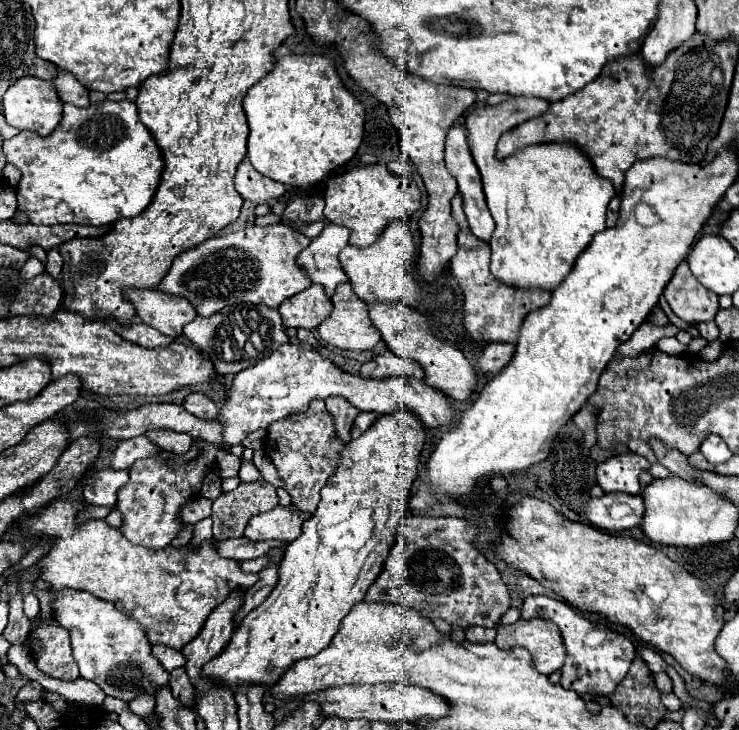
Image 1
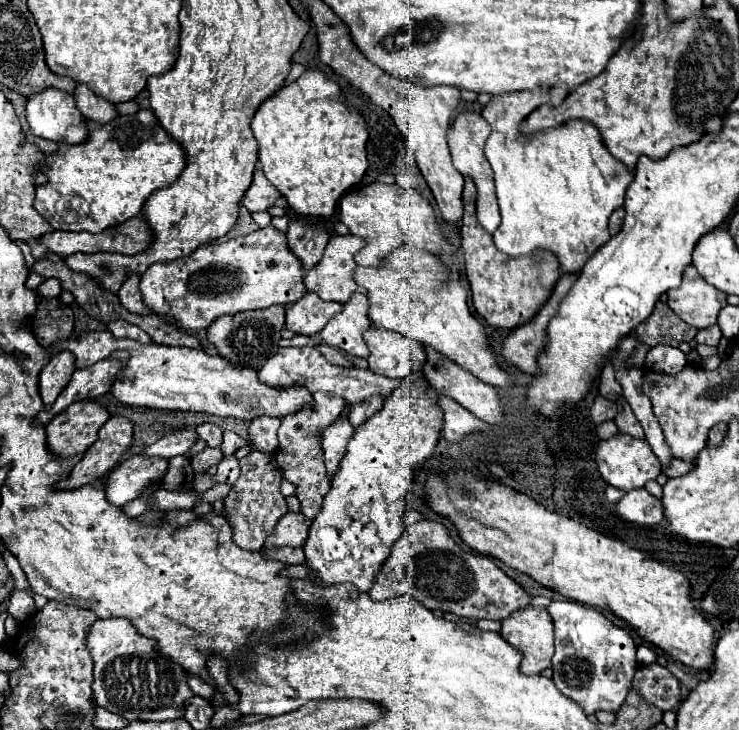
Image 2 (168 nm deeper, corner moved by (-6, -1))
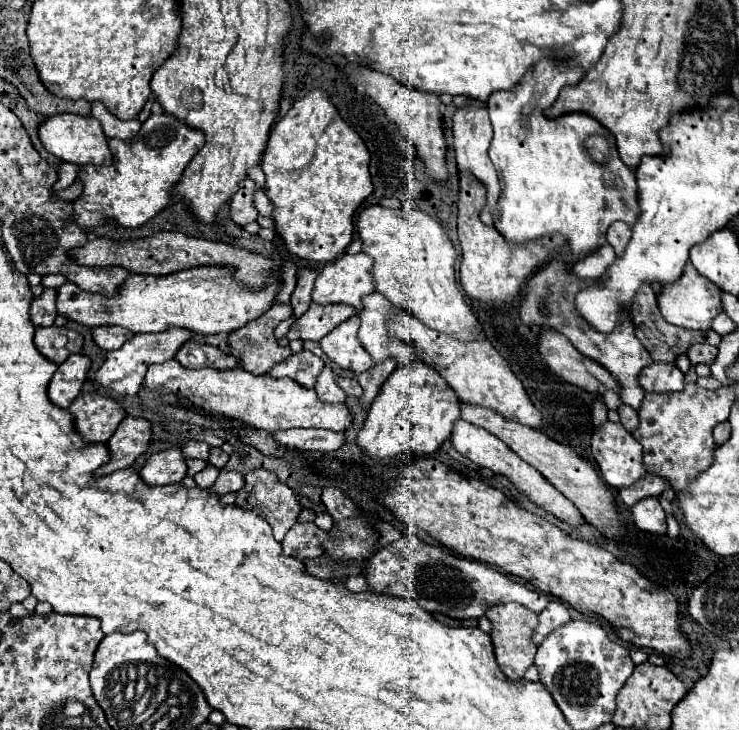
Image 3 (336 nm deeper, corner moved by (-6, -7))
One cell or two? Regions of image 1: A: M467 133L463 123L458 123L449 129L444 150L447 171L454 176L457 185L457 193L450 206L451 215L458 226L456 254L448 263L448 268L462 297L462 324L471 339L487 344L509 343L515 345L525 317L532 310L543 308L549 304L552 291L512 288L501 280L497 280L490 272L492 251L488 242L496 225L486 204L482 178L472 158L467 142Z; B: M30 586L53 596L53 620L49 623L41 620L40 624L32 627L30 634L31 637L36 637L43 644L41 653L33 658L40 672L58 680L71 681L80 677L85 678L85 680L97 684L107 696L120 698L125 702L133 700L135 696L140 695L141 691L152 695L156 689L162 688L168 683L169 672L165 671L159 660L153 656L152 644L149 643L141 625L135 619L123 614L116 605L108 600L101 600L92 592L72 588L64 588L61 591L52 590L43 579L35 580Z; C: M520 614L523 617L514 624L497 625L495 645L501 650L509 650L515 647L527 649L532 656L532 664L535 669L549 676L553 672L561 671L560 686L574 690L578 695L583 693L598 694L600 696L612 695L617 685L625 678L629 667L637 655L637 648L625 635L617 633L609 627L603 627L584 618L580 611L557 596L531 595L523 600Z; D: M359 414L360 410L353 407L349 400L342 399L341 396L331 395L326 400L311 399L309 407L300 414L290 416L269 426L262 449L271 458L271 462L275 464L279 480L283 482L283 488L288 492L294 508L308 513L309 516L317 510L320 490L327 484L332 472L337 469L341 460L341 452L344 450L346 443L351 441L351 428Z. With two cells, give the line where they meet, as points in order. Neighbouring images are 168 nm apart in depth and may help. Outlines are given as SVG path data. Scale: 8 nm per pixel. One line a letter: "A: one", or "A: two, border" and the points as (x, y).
A: two, border (457, 191), (461, 196), (461, 207), (468, 227), (482, 241), (487, 242)
B: two, border (53, 620), (68, 632), (71, 655), (77, 665), (80, 676)
C: two, border (523, 618), (541, 616), (549, 619), (557, 626), (565, 649), (561, 670)
D: two, border (324, 400), (325, 407), (332, 416), (336, 434), (345, 443)

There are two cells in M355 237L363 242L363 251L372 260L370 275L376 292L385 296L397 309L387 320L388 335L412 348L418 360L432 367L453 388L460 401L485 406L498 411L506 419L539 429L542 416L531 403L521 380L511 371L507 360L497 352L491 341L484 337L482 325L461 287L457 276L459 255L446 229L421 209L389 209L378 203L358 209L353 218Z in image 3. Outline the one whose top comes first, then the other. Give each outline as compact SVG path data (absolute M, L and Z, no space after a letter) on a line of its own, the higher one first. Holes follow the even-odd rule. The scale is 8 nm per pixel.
M378 203L364 206L358 209L353 218L355 237L363 242L363 251L372 260L370 275L376 292L385 296L397 308L405 308L416 315L427 327L441 331L446 335L458 337L461 340L472 340L483 335L482 325L477 320L473 307L469 304L467 297L461 287L457 276L457 265L459 255L455 251L455 245L446 233L446 229L430 215L421 209L389 209Z
M397 308L390 314L386 328L390 337L408 343L415 355L418 355L418 360L437 371L453 388L460 401L494 409L506 419L515 420L516 423L534 429L540 428L542 416L531 403L521 380L511 371L507 360L497 352L484 335L479 335L472 340L461 340L446 335L427 327L405 308Z

